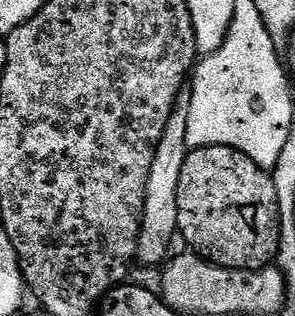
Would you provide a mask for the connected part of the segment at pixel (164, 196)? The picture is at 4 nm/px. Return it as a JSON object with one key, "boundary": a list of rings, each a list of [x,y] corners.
{"boundary":[[[183,95],[174,104],[172,115],[168,119],[168,127],[164,127],[164,135],[156,147],[156,159],[152,159],[152,171],[148,171],[148,187],[142,212],[142,226],[138,236],[139,262],[146,265],[161,266],[171,256],[170,244],[178,232],[178,208],[176,207],[176,191],[180,187],[180,171],[184,167],[184,159],[190,154],[188,143],[188,111],[189,96]]]}

